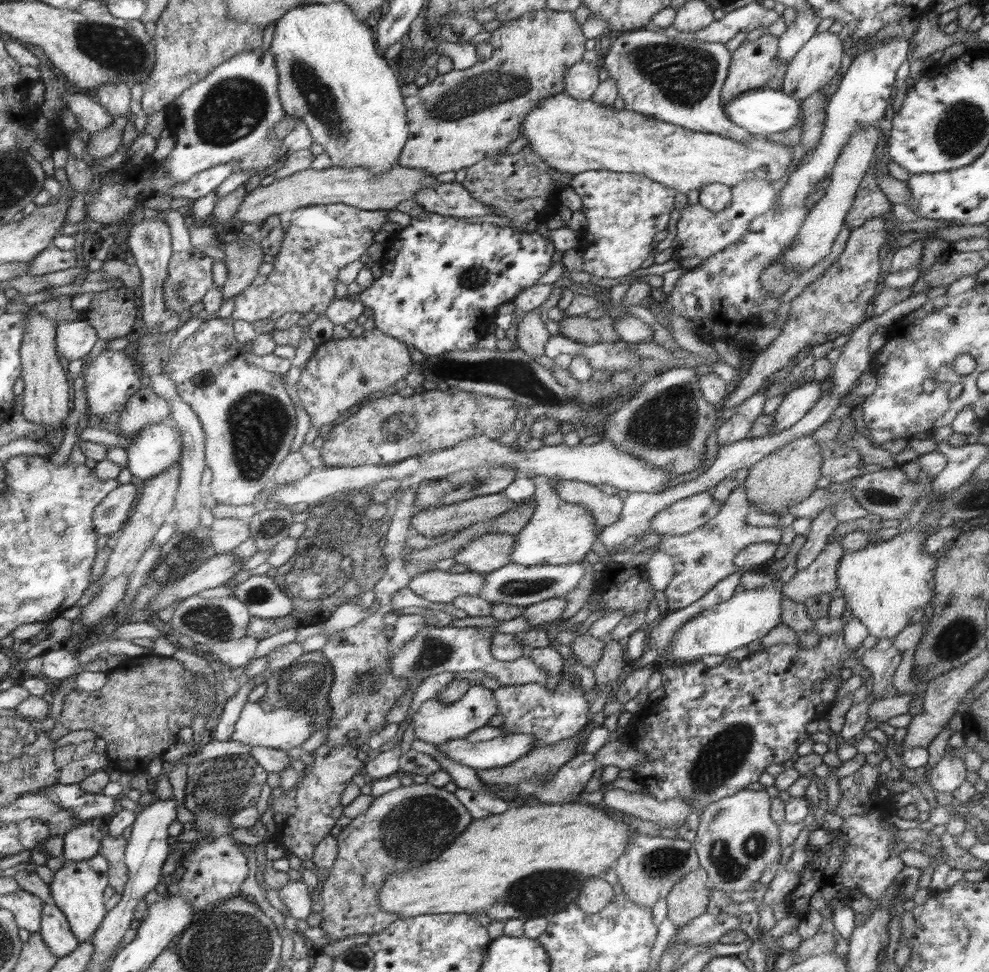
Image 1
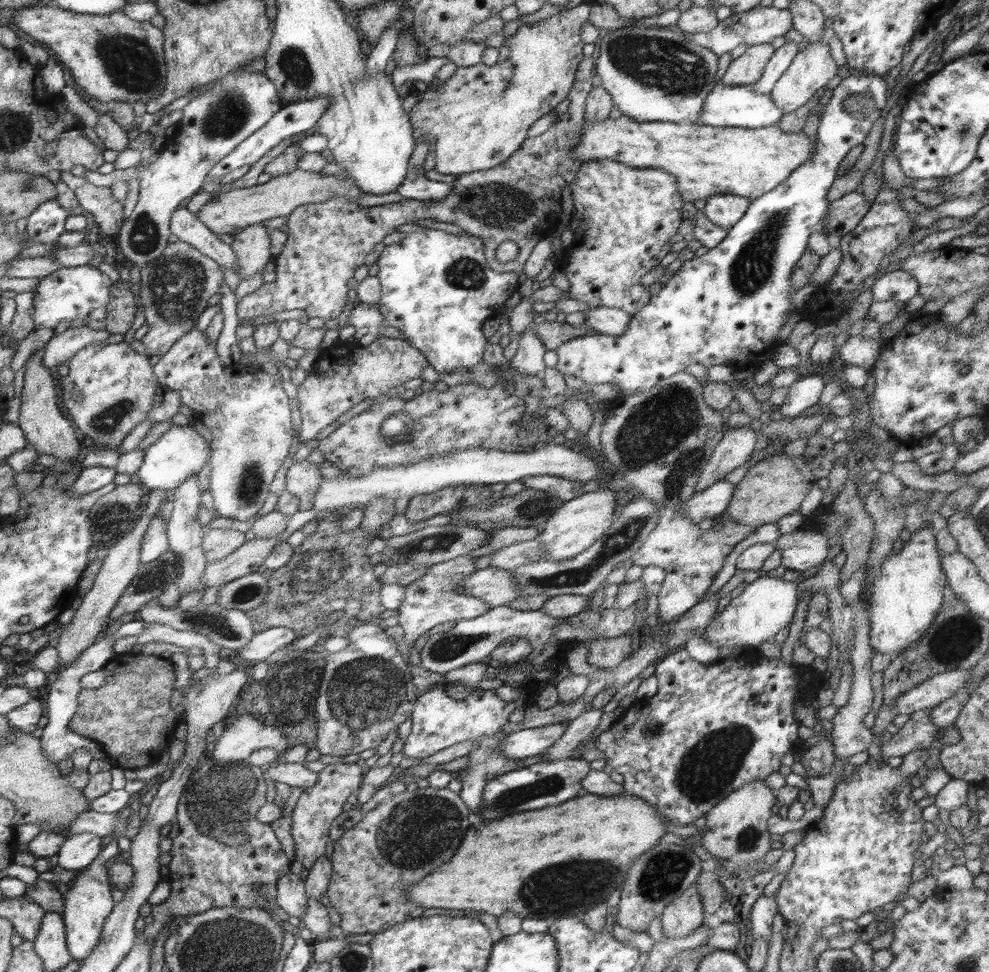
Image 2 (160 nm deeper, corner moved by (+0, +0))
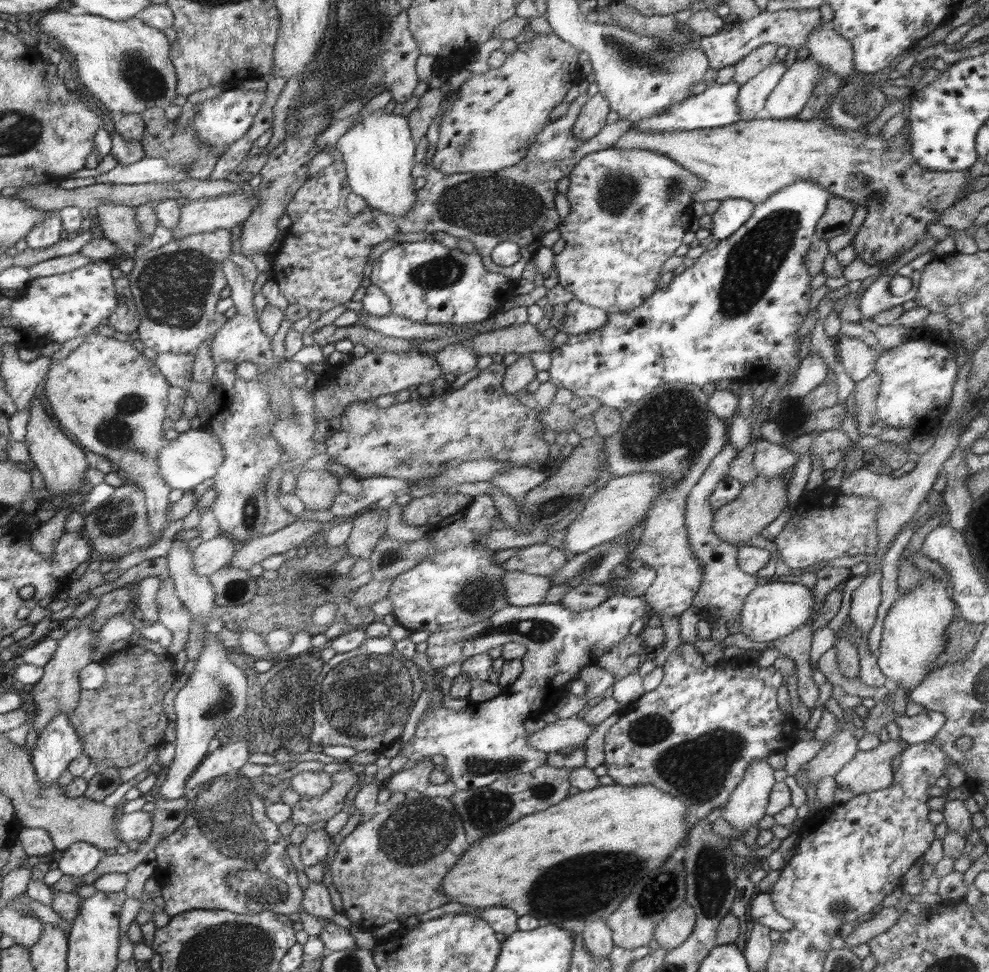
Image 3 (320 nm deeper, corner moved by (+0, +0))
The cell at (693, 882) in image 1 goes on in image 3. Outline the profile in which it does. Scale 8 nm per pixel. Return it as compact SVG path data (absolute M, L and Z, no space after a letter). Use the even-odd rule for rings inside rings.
M684 900L656 925L653 939L660 948L670 952L686 942L694 930L695 920L696 912Z

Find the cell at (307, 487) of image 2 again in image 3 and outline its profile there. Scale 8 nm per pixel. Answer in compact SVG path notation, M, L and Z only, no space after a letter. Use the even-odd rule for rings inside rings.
M327 469L304 471L297 476L294 494L302 500L307 510L328 510L335 496L341 492L340 478Z

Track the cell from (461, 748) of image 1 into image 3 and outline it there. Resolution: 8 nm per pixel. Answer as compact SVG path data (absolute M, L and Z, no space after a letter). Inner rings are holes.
M580 716L567 719L558 719L547 724L540 731L529 734L527 741L535 749L544 752L559 752L568 746L578 746L587 741L587 738L596 730Z

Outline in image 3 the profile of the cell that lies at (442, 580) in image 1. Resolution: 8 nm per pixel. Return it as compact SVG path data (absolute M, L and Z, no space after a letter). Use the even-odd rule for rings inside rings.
M506 571L498 577L505 597L512 606L532 606L544 602L548 591L553 588L546 577L518 571Z

